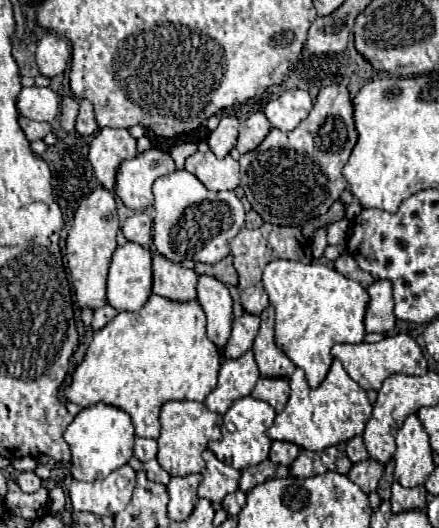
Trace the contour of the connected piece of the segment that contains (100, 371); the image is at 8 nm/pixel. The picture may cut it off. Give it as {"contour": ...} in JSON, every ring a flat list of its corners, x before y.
{"contour":[[151,294,147,304,139,312,119,312,115,320,95,332,93,342,89,344,83,362,73,370,71,384,65,388,63,396,69,402,79,404,81,408,89,408,99,402,121,408,131,416,135,436,157,440,161,406,169,400,203,402,217,384,219,368,221,356,215,344,205,334,205,312,199,302,173,302,163,296]]}

